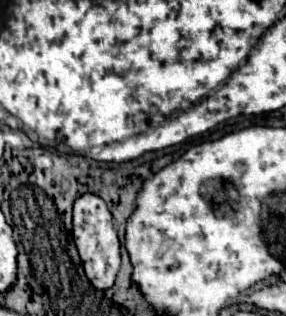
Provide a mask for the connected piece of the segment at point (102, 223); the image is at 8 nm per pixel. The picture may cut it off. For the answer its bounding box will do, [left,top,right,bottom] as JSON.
[72,194,120,290]

